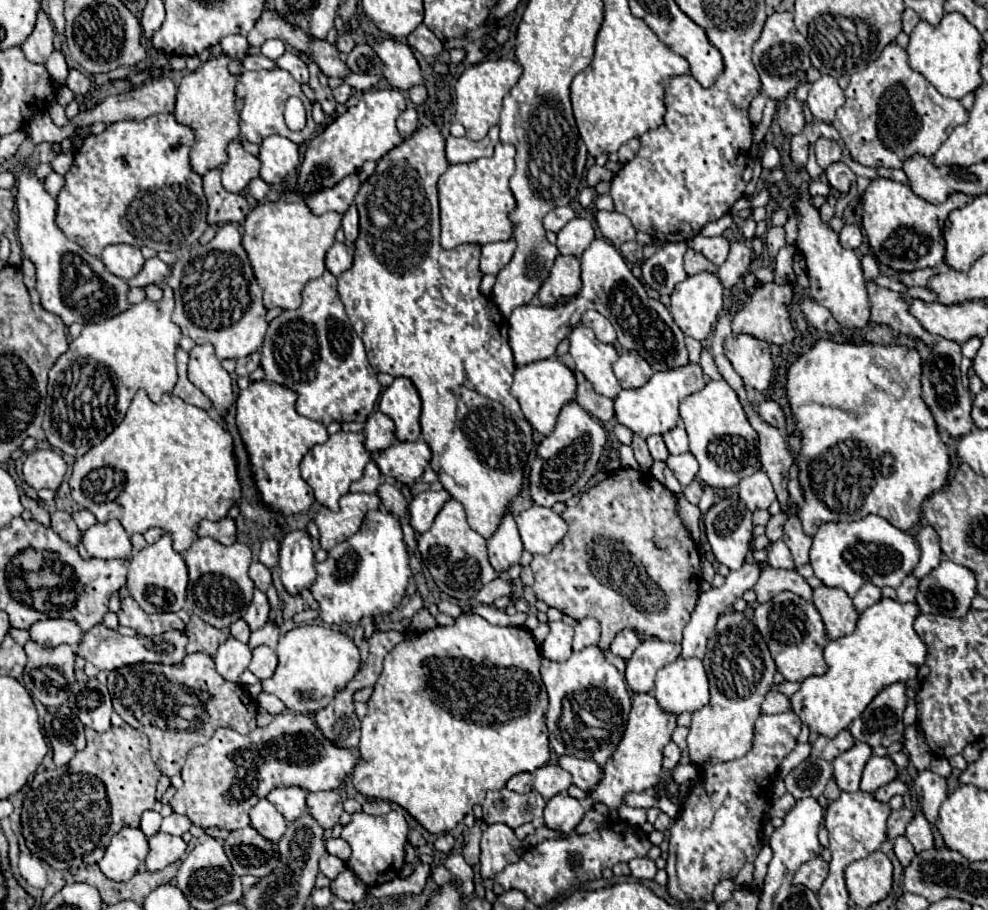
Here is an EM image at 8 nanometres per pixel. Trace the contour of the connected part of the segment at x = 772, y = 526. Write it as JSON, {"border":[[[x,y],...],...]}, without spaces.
{"border":[[[780,511],[778,515],[772,515],[772,519],[766,525],[766,537],[770,541],[776,541],[776,539],[782,537],[782,525],[786,523],[786,519],[788,519],[788,513],[786,511]]]}

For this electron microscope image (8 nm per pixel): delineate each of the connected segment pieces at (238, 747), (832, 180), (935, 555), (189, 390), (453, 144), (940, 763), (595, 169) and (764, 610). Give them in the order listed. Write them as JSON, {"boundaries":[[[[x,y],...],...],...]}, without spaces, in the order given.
{"boundaries":[[[[280,713],[266,727],[256,727],[248,735],[232,729],[218,729],[210,741],[188,753],[182,769],[184,785],[176,791],[170,805],[204,829],[242,829],[250,825],[250,809],[274,787],[298,785],[306,791],[338,789],[358,765],[358,751],[338,749],[322,737],[312,715]]],[[[834,163],[834,165],[830,165],[830,167],[826,169],[826,177],[828,177],[828,183],[830,183],[836,191],[840,191],[842,195],[846,195],[846,193],[850,191],[852,181],[856,179],[856,175],[854,175],[854,173],[850,171],[850,167],[844,165],[844,163]]],[[[924,527],[918,534],[918,543],[921,551],[920,561],[914,567],[914,575],[922,579],[926,573],[930,573],[942,559],[942,551],[939,545],[937,533],[932,527]]],[[[178,349],[178,353],[176,353],[176,361],[178,361],[178,383],[176,383],[174,391],[172,391],[172,395],[184,399],[184,401],[190,403],[190,405],[196,405],[196,407],[208,411],[208,409],[212,407],[210,399],[208,399],[208,397],[196,387],[196,385],[192,385],[190,379],[188,379],[188,375],[186,375],[188,353],[182,351],[182,349]]],[[[494,125],[482,141],[470,141],[468,137],[446,137],[448,163],[470,163],[480,157],[492,157],[494,147],[500,143],[498,125]]],[[[936,757],[936,759],[932,761],[932,765],[930,765],[930,769],[932,769],[934,773],[938,773],[938,775],[942,775],[942,777],[948,777],[948,775],[952,773],[952,767],[950,767],[950,763],[948,763],[948,759],[944,759],[944,757]]],[[[592,165],[586,173],[586,183],[590,187],[596,187],[600,181],[610,181],[610,179],[612,179],[612,173],[606,167],[600,167],[600,165]]],[[[784,591],[774,595],[768,603],[758,605],[754,609],[754,619],[758,631],[764,635],[778,671],[786,681],[804,681],[828,671],[828,665],[824,661],[824,647],[828,643],[826,627],[818,609],[810,601],[804,601],[796,593]]]]}

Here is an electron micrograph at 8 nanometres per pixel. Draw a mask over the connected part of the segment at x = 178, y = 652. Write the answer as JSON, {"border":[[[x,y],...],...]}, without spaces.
{"border":[[[96,625],[94,629],[84,633],[84,639],[78,647],[78,655],[86,661],[94,663],[102,671],[114,671],[134,663],[164,663],[164,665],[178,665],[184,661],[186,653],[186,635],[182,631],[166,631],[162,635],[152,637],[124,637],[106,625]]]}

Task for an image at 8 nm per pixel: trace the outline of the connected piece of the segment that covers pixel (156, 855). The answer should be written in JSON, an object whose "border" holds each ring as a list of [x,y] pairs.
{"border":[[[156,833],[148,837],[150,853],[146,857],[148,871],[160,871],[166,865],[178,861],[186,853],[186,841],[182,837],[174,837],[170,833]]]}

